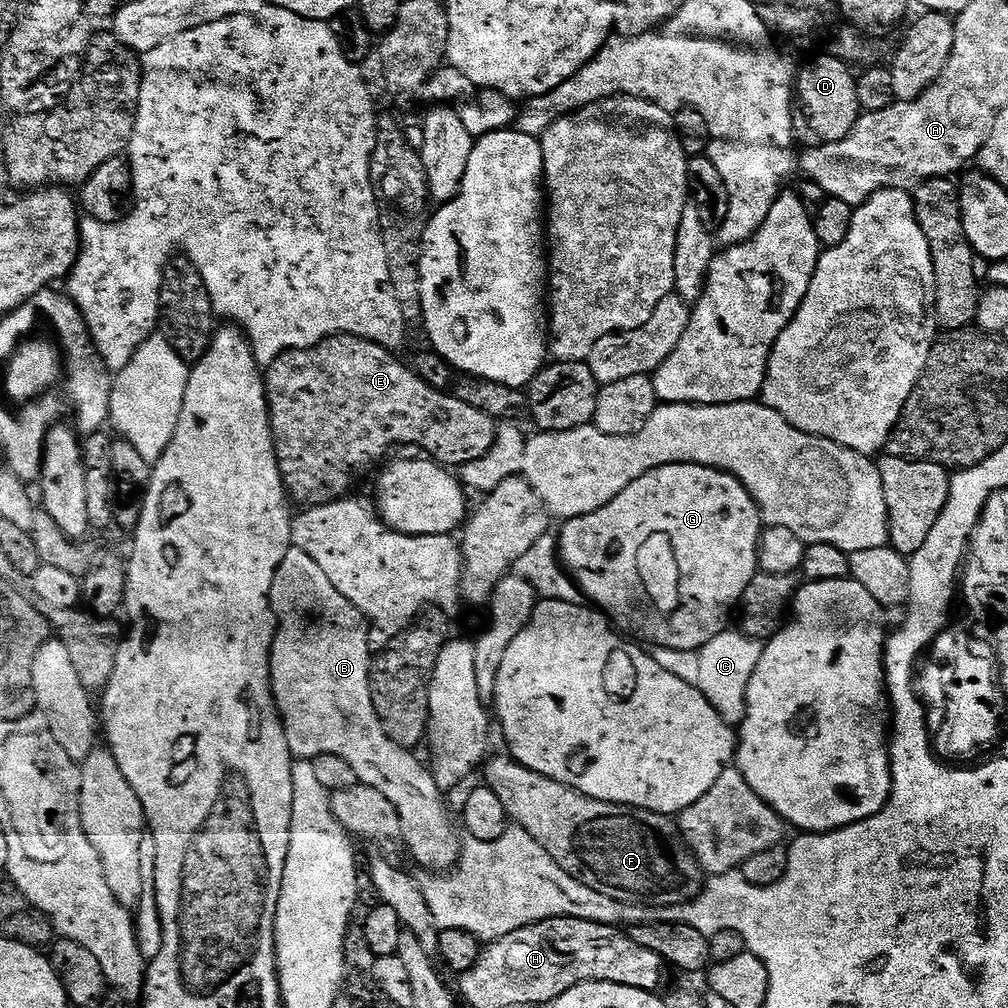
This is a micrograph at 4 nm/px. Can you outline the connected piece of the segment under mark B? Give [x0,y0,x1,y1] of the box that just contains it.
[272,546,462,874]

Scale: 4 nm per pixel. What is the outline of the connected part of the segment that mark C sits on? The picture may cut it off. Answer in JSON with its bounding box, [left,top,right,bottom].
[696,630,764,726]

